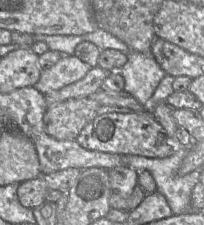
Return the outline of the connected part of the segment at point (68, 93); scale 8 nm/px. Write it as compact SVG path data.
M98 65L91 67L82 79L46 94L47 107L68 99L93 96L100 90L103 80L108 75L109 73Z

